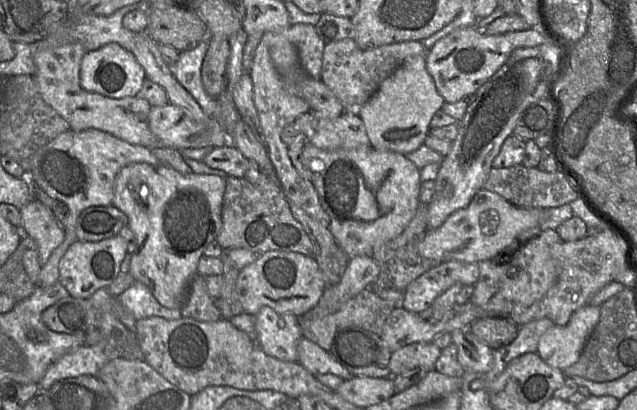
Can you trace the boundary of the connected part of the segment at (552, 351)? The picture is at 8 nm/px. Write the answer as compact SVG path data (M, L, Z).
M600 306L579 308L565 325L553 325L540 337L538 355L549 366L564 371L578 361L599 318Z

